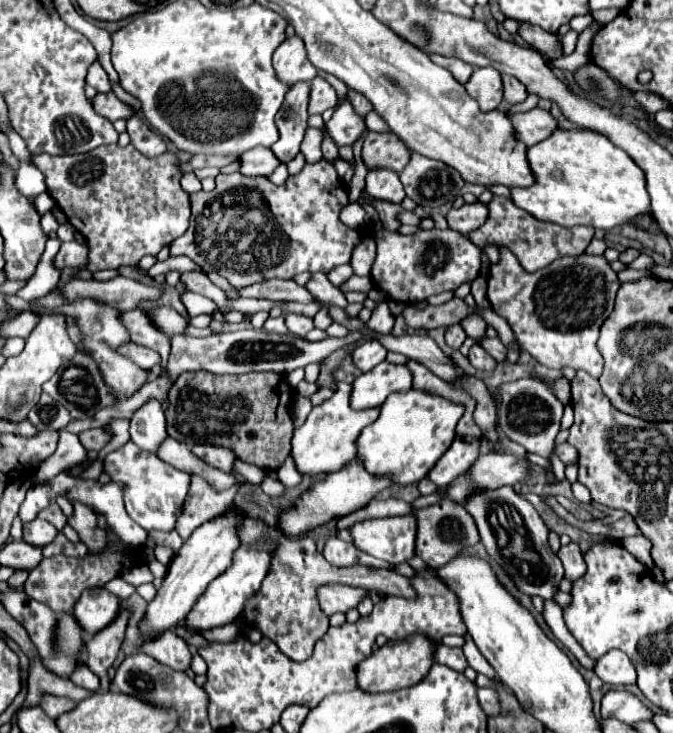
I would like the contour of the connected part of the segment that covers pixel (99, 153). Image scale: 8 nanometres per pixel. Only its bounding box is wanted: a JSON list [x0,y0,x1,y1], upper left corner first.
[35,145,189,271]

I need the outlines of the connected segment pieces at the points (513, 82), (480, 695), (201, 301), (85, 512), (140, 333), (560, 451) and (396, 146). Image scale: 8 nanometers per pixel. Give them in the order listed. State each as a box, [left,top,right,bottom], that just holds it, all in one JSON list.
[[503,75,527,105],[477,687,499,715],[181,293,217,317],[67,503,107,549],[123,309,169,377],[557,443,579,465],[361,131,411,173]]

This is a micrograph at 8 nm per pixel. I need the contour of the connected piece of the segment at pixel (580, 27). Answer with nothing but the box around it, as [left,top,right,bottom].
[569,13,595,33]

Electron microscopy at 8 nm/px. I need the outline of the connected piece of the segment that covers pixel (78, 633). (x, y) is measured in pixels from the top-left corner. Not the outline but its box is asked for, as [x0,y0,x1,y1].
[43,613,83,677]

